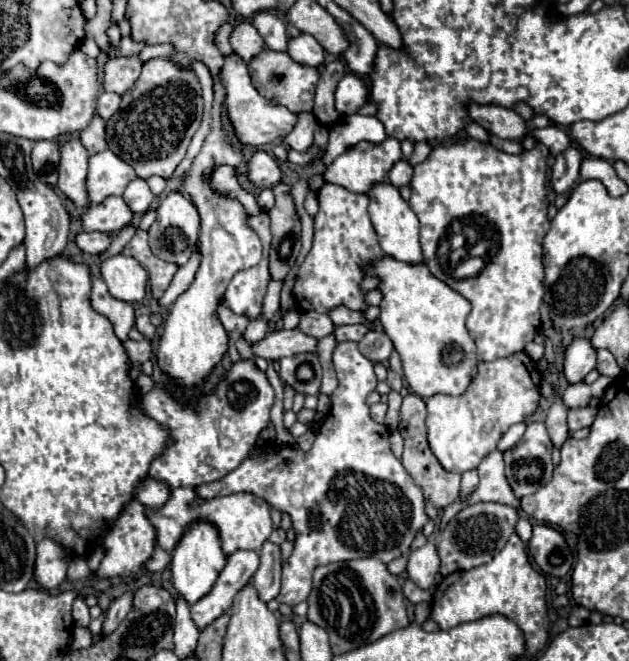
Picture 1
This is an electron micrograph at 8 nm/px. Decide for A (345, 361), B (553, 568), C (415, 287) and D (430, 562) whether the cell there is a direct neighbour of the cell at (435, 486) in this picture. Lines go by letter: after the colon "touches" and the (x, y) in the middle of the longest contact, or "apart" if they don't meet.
A: touches (413, 480)
B: apart
C: touches (418, 395)
D: apart

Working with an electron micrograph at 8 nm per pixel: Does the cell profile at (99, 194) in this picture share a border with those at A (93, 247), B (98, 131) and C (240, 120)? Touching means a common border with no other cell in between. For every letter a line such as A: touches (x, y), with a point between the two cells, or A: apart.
A: apart
B: touches (98, 152)
C: apart

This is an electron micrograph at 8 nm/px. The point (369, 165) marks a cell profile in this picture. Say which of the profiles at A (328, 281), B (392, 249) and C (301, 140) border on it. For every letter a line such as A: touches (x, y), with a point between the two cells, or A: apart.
A: touches (346, 188)
B: touches (376, 184)
C: apart

